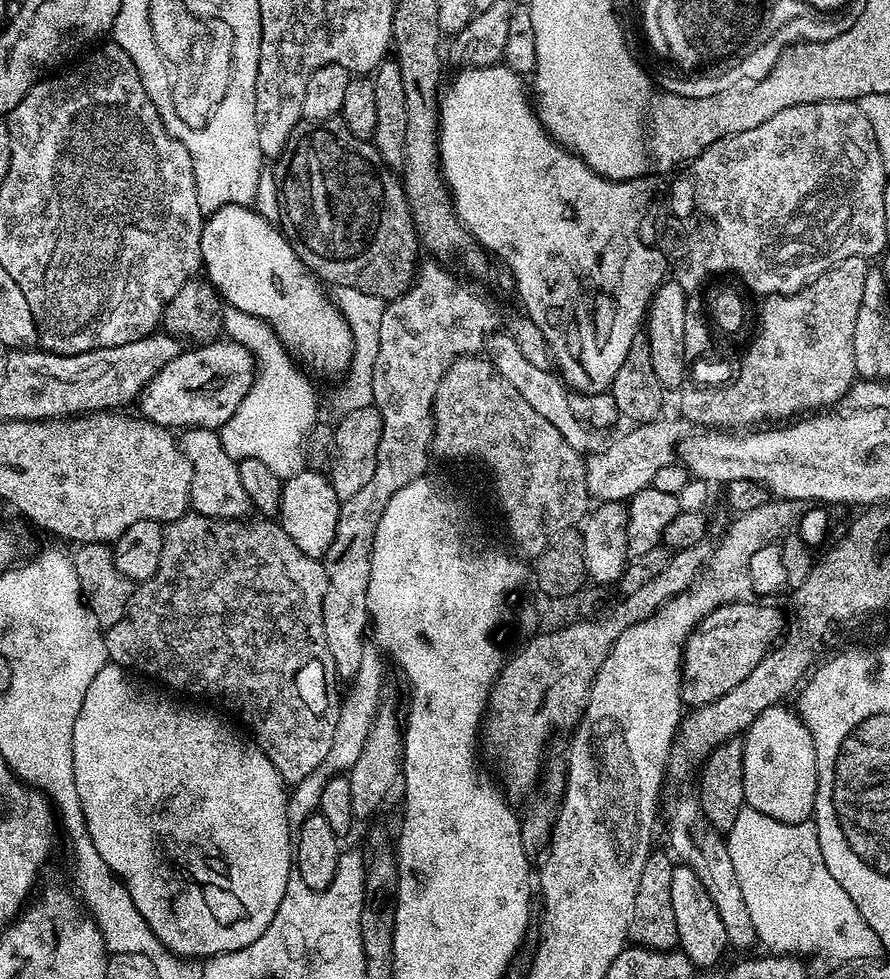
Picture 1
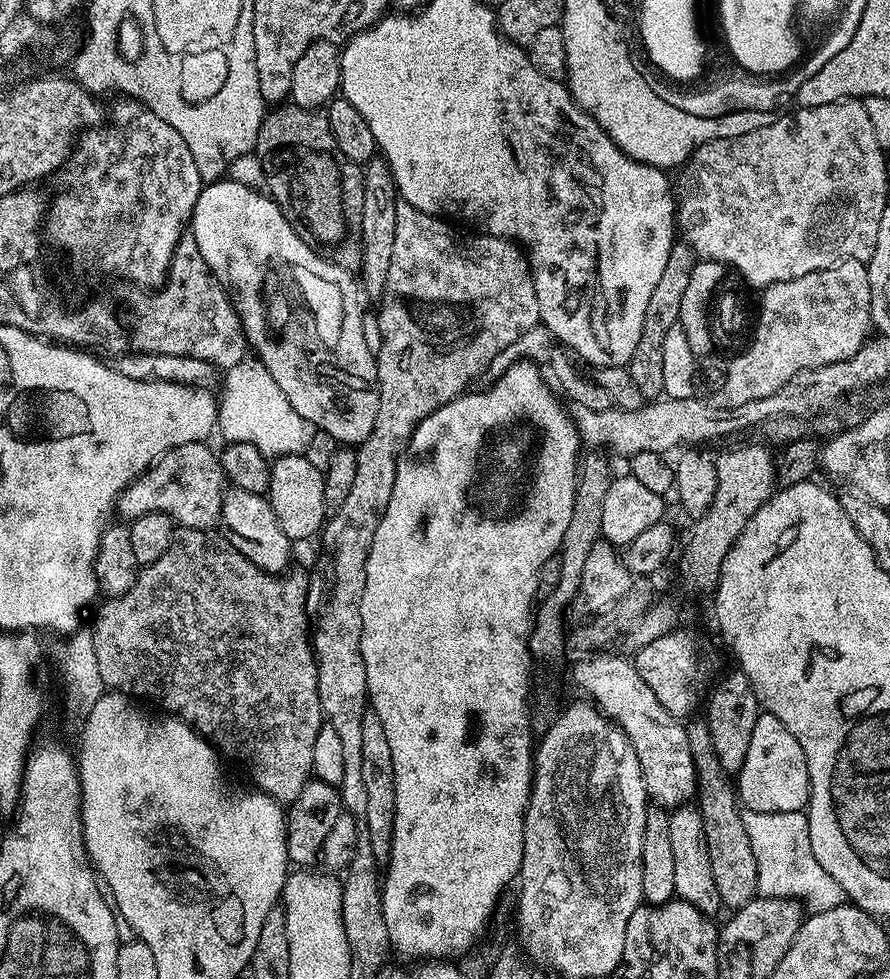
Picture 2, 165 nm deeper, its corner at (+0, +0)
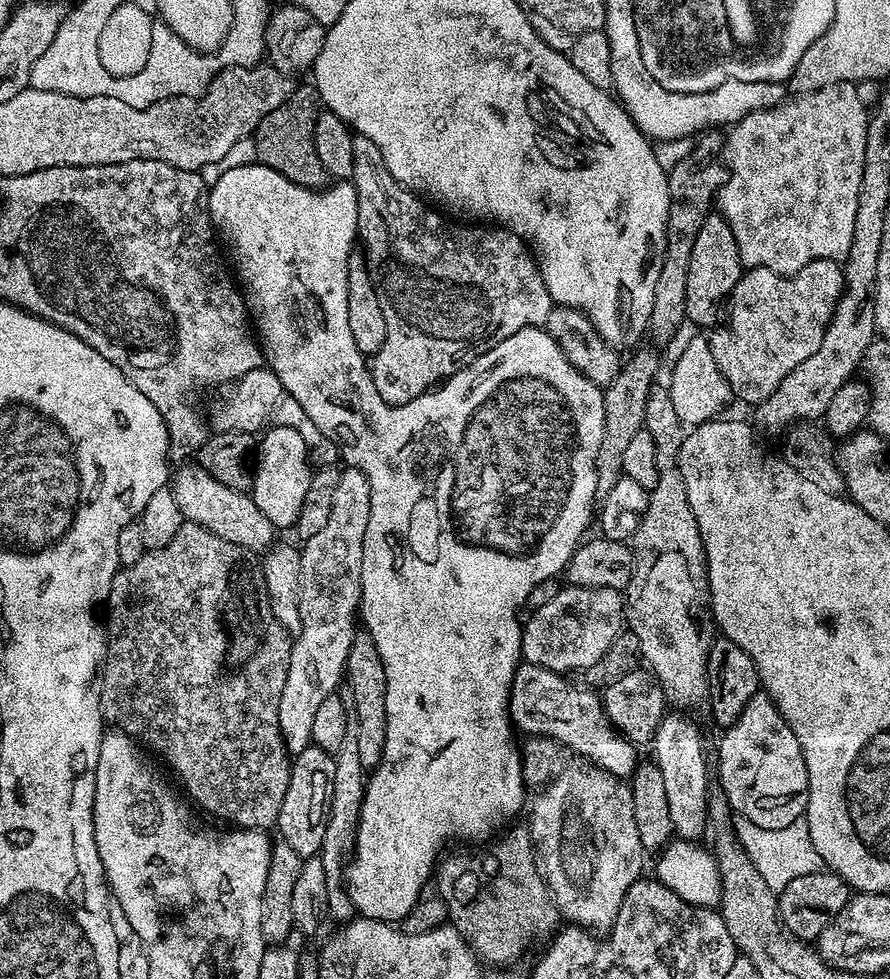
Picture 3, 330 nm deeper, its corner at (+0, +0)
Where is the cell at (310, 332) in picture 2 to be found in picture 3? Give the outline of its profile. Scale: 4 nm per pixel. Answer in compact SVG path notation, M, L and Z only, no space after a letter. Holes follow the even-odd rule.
M257 162L226 170L226 174L211 185L208 209L213 229L223 243L224 240L228 243L227 255L243 291L244 302L248 305L248 315L254 321L267 367L282 382L285 393L306 410L306 415L321 430L323 439L338 445L343 463L349 468L362 470L370 482L370 522L366 522L366 538L362 538L358 616L362 624L364 620L363 627L374 638L374 646L378 646L382 666L386 666L386 746L378 766L371 769L364 786L354 851L346 864L346 891L355 911L363 919L400 922L425 895L424 883L433 879L444 840L487 841L512 822L507 820L514 819L523 808L525 811L522 748L518 740L516 744L517 733L508 712L510 690L516 670L522 663L522 624L519 619L516 621L516 611L525 607L530 590L534 590L538 582L559 577L567 569L570 558L585 539L584 531L588 523L591 520L593 523L594 505L597 503L596 459L598 446L602 446L604 429L604 389L590 382L590 378L583 376L572 365L570 358L562 352L562 346L558 346L558 342L550 338L543 327L523 328L518 330L518 334L510 334L510 338L498 342L498 346L486 354L478 356L473 364L467 364L462 371L447 377L439 386L413 395L408 398L412 400L391 408L384 401L385 393L374 386L369 361L360 353L358 346L354 346L354 334L350 334L350 318L346 314L348 259L358 240L356 187L351 182L336 182L323 190L303 188L278 174L278 170L270 170Z

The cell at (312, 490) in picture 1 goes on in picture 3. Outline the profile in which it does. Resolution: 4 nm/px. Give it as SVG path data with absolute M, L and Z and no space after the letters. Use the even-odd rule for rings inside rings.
M276 424L259 437L258 452L250 489L252 501L258 510L262 510L262 514L266 514L266 518L270 518L276 529L291 529L296 523L298 512L302 510L302 502L306 502L306 490L310 490L314 471L310 463L310 449L298 430Z

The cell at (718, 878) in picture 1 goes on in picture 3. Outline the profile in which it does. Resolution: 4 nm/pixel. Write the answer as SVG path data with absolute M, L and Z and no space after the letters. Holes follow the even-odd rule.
M527 662L521 663L516 670L508 699L508 712L515 727L521 733L528 732L524 734L529 737L549 736L565 749L573 748L578 755L588 759L585 761L603 768L611 776L631 777L638 763L637 745L621 736L609 722L608 715L604 713L601 693L583 683L575 684L572 680L575 679L554 670L546 670Z

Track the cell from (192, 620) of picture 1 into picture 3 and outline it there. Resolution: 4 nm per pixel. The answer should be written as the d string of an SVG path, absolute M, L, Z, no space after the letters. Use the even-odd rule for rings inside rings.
M185 522L164 548L145 551L144 556L134 562L134 566L121 567L117 571L106 597L106 608L107 604L106 651L98 677L100 713L104 715L105 721L127 732L133 741L139 742L149 753L157 752L172 767L173 774L184 783L189 796L187 799L197 809L205 808L210 815L229 820L229 825L238 828L275 829L276 819L282 810L282 798L286 798L286 786L290 786L292 769L290 753L284 746L284 737L280 735L278 702L282 698L282 686L286 686L286 670L290 670L293 637L289 636L270 610L264 570L257 557L247 548L226 542L226 538L218 538L202 526Z

